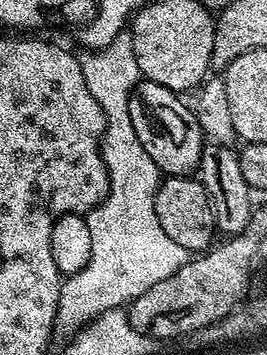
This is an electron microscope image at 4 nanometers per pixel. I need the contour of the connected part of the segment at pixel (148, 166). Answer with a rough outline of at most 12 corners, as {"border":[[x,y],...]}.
{"border":[[130,30],[77,58],[103,110],[109,189],[89,265],[62,280],[72,338],[173,277],[189,253],[157,221],[161,172],[133,133]]}

